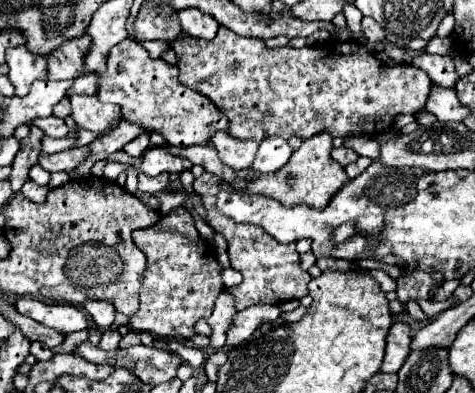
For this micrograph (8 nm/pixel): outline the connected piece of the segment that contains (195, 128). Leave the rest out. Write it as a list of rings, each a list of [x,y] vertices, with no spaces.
[[[131,38],[121,40],[109,50],[107,68],[103,72],[97,72],[97,76],[97,98],[101,102],[117,104],[121,108],[123,120],[163,134],[171,146],[209,146],[211,134],[215,134],[217,130],[227,130],[227,118],[219,112],[219,108],[215,108],[205,96],[199,96],[199,92],[183,86],[177,80],[177,66],[167,64],[159,58],[149,58],[147,50]]]

